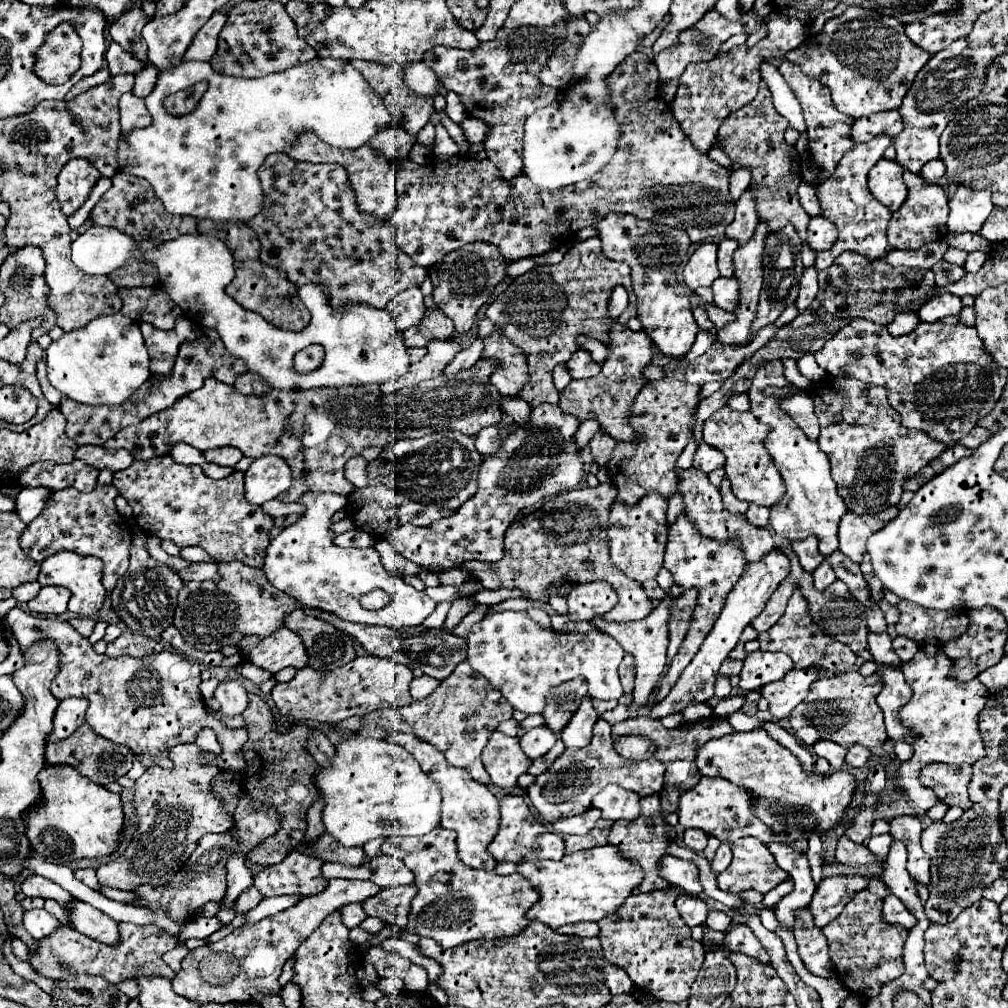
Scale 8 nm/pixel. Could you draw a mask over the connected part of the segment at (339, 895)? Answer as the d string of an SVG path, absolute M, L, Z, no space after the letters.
M331 879L325 891L303 897L295 907L265 917L257 923L233 929L221 941L207 943L189 951L189 955L183 959L181 971L173 977L173 991L199 1005L205 1005L209 1001L257 1005L265 995L281 993L283 987L279 985L279 977L285 961L297 951L299 943L303 943L321 925L321 921L329 913L349 903L363 903L375 893L379 893L379 887L371 881Z

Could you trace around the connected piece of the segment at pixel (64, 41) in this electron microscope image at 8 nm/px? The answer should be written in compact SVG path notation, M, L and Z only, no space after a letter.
M59 25L35 51L35 75L45 83L67 83L79 69L81 37L71 25Z

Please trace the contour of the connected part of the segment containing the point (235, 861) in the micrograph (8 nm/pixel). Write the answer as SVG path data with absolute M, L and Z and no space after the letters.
M235 855L229 859L229 865L227 865L227 881L229 881L229 887L227 887L227 895L225 899L221 901L221 907L225 909L233 909L237 897L253 885L253 875L251 871L247 869L245 865L245 859L241 855Z

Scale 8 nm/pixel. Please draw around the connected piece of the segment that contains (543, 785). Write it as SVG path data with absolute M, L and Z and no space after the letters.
M599 719L593 729L593 739L583 749L567 749L545 773L537 777L537 781L527 789L527 795L533 801L537 813L547 821L555 821L555 817L573 817L585 813L591 807L593 795L597 795L603 787L617 783L625 789L639 793L641 797L653 795L661 791L665 775L665 765L651 757L649 761L633 761L621 757L611 743L611 727L605 719Z

